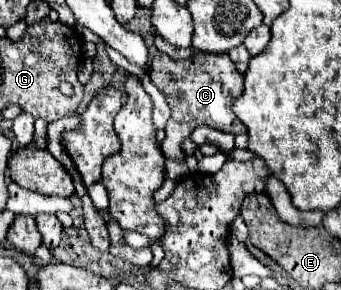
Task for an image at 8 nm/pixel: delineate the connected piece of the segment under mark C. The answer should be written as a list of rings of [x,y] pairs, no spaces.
[[[157,52],[149,78],[165,94],[171,108],[169,126],[165,128],[165,140],[161,144],[165,158],[181,162],[185,158],[185,154],[181,154],[181,144],[197,126],[209,126],[231,134],[247,132],[247,126],[231,110],[231,100],[243,92],[243,76],[227,54],[195,52],[191,60],[173,60],[167,54]]]

